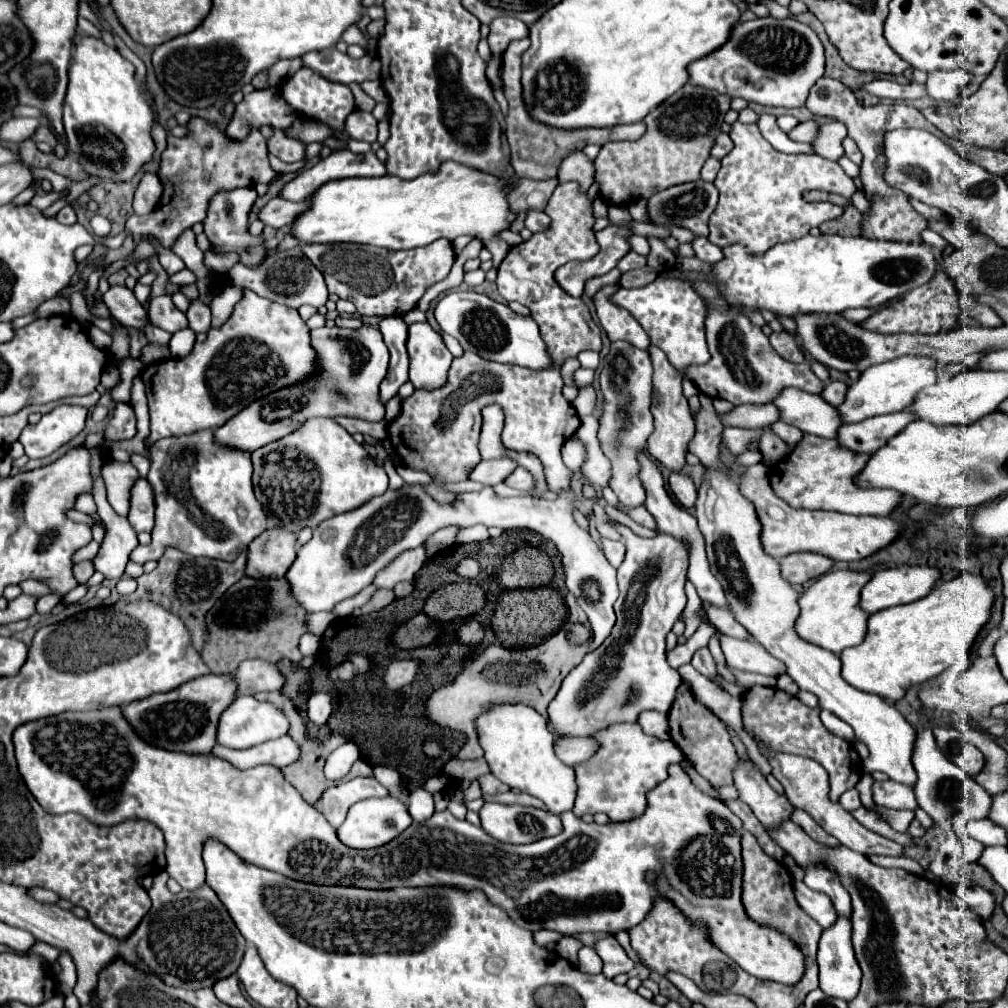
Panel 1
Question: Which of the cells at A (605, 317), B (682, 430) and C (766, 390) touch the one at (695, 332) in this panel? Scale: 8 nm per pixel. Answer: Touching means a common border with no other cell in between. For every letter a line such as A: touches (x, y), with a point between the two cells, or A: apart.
A: touches (632, 316)
B: touches (667, 358)
C: touches (703, 328)

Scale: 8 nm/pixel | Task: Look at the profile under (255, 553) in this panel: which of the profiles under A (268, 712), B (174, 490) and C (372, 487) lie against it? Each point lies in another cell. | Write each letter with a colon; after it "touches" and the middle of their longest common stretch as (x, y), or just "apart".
A: apart
B: touches (254, 538)
C: touches (283, 527)

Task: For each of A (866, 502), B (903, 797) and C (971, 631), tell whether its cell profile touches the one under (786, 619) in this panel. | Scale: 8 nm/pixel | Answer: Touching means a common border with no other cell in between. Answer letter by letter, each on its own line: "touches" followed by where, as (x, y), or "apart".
A: apart
B: touches (901, 783)
C: touches (856, 687)

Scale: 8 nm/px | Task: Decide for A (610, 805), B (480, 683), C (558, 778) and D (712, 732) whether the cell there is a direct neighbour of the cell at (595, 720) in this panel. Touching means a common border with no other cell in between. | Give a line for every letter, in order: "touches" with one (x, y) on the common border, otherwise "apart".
A: touches (613, 722)
B: touches (562, 683)
C: touches (550, 729)
D: touches (673, 698)

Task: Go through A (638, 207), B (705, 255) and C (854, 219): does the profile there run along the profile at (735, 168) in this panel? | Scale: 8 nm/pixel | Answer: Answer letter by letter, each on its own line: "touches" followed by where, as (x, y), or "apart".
A: apart
B: touches (714, 244)
C: touches (829, 220)

